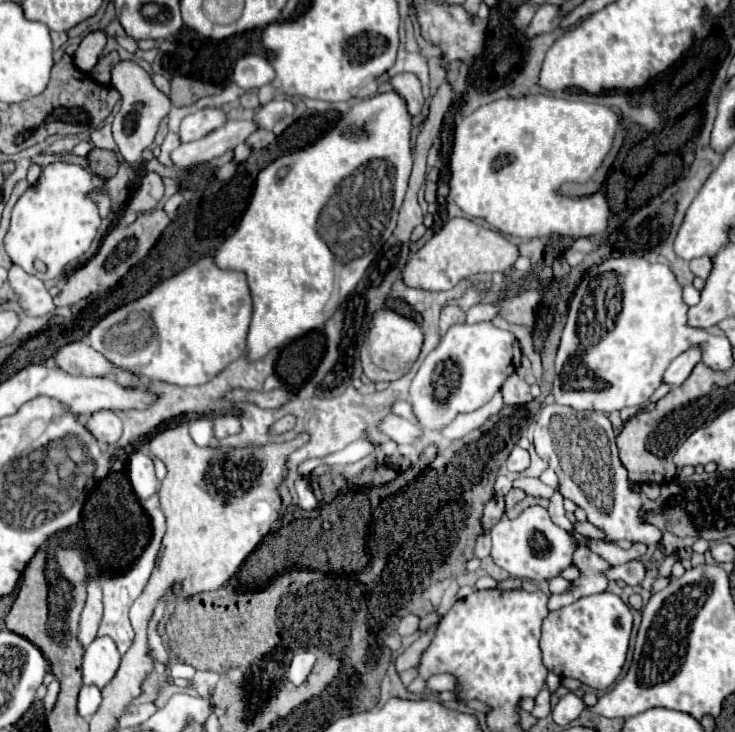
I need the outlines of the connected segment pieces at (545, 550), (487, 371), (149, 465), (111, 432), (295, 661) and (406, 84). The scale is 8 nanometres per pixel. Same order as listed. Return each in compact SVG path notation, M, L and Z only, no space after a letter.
M529 507L517 519L503 517L489 533L493 539L491 557L511 577L543 581L557 577L559 571L571 565L575 543L567 531L553 525L547 509L543 507Z
M491 321L481 323L457 323L453 325L441 343L427 355L417 375L411 381L409 399L419 421L431 431L445 427L457 413L471 413L501 389L503 381L519 367L521 349L511 331L495 327Z
M135 451L129 457L129 479L139 499L149 499L157 493L159 481L155 477L153 461L145 451Z
M99 411L99 413L91 415L91 419L87 423L87 429L95 435L97 441L113 445L113 443L119 441L119 437L123 433L123 423L121 423L117 413L113 413L113 411Z
M309 651L297 653L297 655L291 659L289 667L287 667L285 679L291 681L293 685L301 685L301 683L307 679L307 675L311 673L313 663L315 663L315 655L313 655L313 653L309 653Z
M401 73L401 75L391 77L391 85L407 101L407 109L409 109L411 117L421 115L421 111L425 107L425 99L421 93L419 79L413 73Z

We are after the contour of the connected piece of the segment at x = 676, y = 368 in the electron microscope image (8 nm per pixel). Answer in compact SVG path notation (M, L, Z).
M693 347L685 353L681 353L665 371L663 375L663 383L669 383L673 387L679 387L687 377L689 373L693 371L693 367L701 361L701 349L699 347Z

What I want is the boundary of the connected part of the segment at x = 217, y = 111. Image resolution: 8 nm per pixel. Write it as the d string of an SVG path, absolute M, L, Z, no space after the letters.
M203 107L183 119L181 129L179 129L181 141L187 143L187 141L201 139L201 137L209 135L211 131L223 127L227 123L227 119L229 117L221 107Z

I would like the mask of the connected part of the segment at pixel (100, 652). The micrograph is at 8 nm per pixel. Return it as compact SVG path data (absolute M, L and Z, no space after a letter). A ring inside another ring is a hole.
M95 637L83 655L83 683L103 689L119 669L121 655L111 637Z

